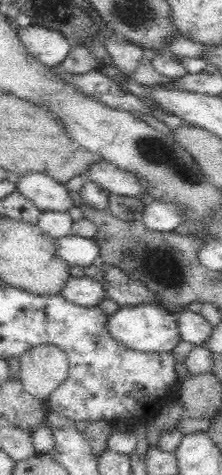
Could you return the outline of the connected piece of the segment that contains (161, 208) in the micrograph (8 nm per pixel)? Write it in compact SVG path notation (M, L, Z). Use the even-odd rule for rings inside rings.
M153 201L146 206L142 221L144 225L158 232L172 232L182 224L183 212L172 201Z

